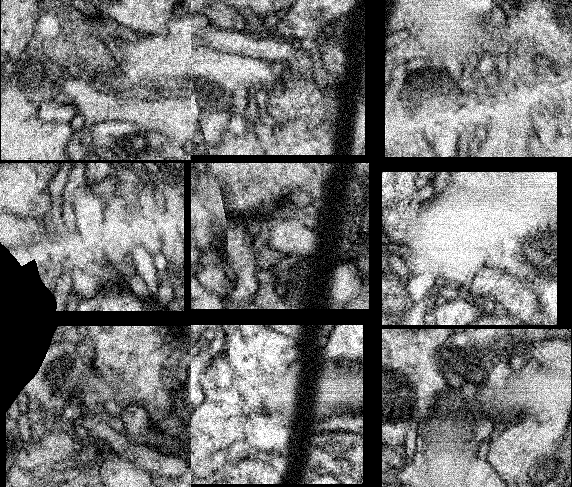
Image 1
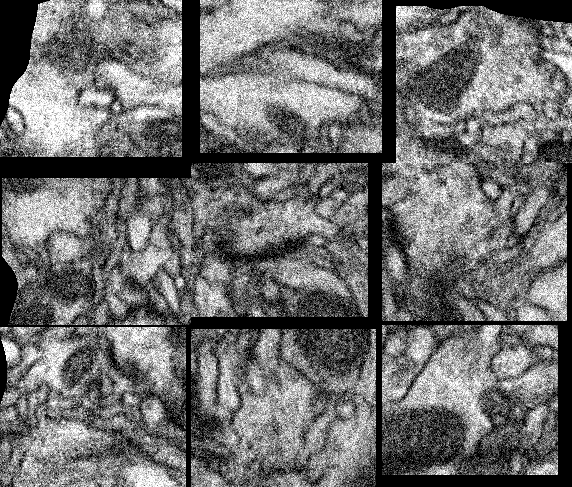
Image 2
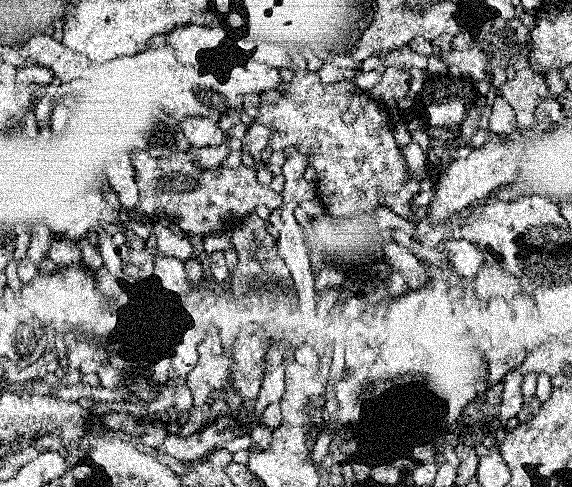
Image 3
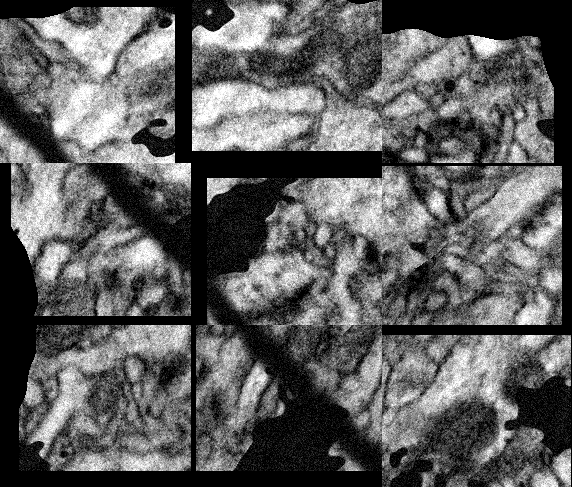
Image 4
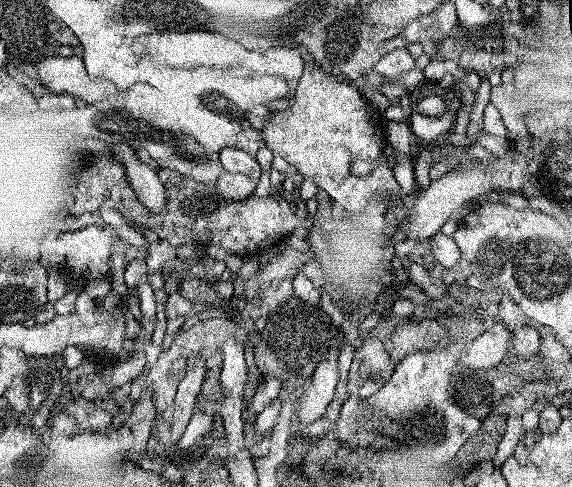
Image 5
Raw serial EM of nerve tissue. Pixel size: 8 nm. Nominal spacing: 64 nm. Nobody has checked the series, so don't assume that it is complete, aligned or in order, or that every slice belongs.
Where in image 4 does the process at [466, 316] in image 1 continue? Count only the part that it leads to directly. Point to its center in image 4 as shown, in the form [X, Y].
[533, 319]

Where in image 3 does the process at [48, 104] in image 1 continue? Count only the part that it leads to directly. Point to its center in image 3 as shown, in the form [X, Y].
[35, 75]

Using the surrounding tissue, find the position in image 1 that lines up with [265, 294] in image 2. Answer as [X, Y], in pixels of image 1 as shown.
[257, 258]

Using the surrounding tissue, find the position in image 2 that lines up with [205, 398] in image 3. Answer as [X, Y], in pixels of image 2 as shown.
[252, 443]

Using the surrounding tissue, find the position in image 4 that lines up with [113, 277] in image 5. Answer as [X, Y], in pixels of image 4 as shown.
[169, 280]

